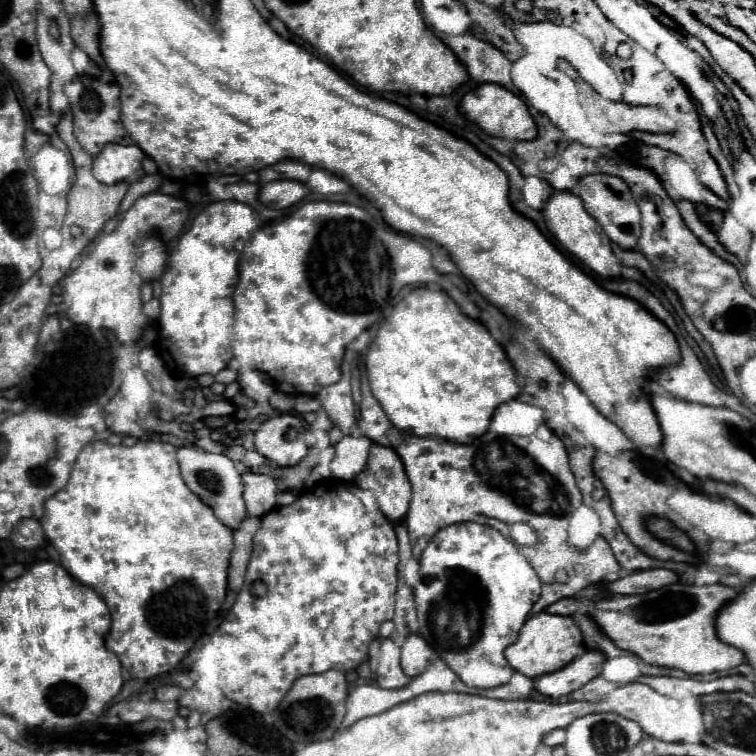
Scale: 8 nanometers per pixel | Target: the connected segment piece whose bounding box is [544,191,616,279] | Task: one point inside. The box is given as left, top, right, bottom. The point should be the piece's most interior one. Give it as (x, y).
(577, 233)

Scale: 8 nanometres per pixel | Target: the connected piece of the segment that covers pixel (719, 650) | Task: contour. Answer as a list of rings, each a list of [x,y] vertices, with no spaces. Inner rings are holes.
[[[674,583],[674,585],[662,587],[662,589],[644,593],[644,595],[610,595],[610,597],[604,597],[604,599],[596,601],[594,605],[590,605],[590,615],[598,621],[602,631],[614,641],[616,647],[638,655],[644,663],[682,669],[688,675],[718,673],[718,671],[728,671],[732,667],[738,667],[746,661],[742,651],[722,643],[718,639],[716,625],[714,625],[720,609],[726,603],[730,603],[736,595],[738,595],[738,591],[734,587],[726,587],[726,585],[696,587],[696,585]]]

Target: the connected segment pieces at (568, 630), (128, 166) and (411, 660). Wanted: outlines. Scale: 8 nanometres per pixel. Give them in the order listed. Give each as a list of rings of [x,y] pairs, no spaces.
[[[542,611],[524,623],[518,641],[512,643],[504,651],[504,655],[514,671],[518,671],[530,679],[536,679],[540,675],[562,669],[570,661],[578,659],[584,651],[586,651],[586,647],[582,643],[582,631],[578,629],[578,625],[570,617],[552,615],[552,613]]]
[[[108,143],[96,157],[92,165],[92,175],[104,183],[114,185],[126,181],[128,175],[142,167],[144,153],[136,145],[118,145]]]
[[[408,635],[400,649],[400,665],[408,677],[416,677],[426,671],[430,659],[434,657],[432,647],[420,635]]]

